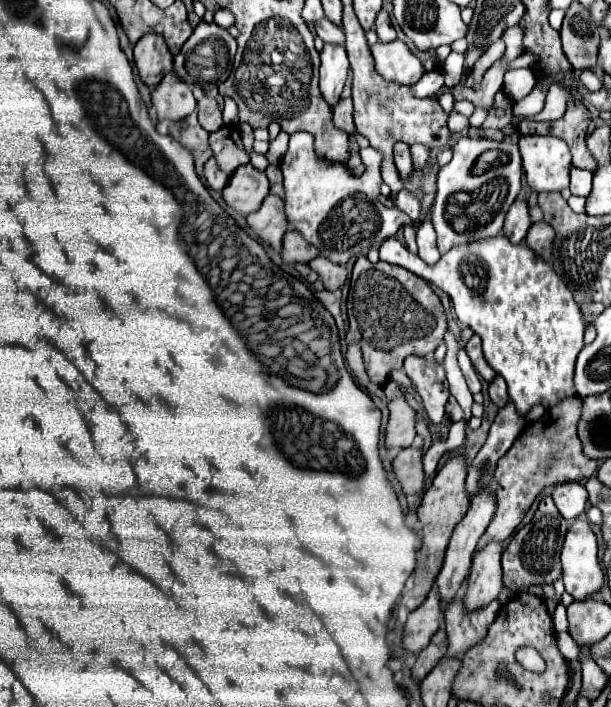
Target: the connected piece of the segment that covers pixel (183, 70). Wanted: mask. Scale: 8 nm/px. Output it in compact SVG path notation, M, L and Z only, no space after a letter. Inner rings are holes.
M201 20L197 28L193 30L187 44L181 48L181 52L175 56L175 72L185 80L187 84L199 84L203 88L211 84L219 84L233 72L233 56L237 50L235 38L227 32L227 28L217 26L215 22Z

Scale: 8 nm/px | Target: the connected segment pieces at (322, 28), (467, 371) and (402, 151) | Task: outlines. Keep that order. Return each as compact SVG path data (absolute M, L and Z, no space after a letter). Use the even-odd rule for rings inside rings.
M321 18L315 22L315 32L317 36L323 40L323 42L329 42L329 44L343 44L345 42L345 34L343 30L333 24L329 18Z
M459 348L459 352L457 352L457 360L459 360L459 368L461 368L461 372L463 372L465 380L467 380L469 390L471 392L481 392L479 376L477 376L477 372L475 372L475 368L473 368L473 364L471 364L471 360L469 360L469 356L467 356L467 352L463 348Z
M399 142L393 148L393 156L395 156L395 166L399 170L401 178L407 178L413 174L413 160L411 160L411 150L407 144Z

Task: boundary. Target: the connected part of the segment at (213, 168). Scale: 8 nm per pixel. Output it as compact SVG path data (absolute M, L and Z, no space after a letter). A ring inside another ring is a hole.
M211 158L207 164L205 164L205 180L207 184L213 188L213 190L223 190L227 180L229 180L229 174L223 172L219 166L217 166L217 160Z

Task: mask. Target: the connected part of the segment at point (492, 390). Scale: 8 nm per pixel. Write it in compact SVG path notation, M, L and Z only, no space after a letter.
M495 376L495 380L489 384L489 396L491 396L493 404L499 406L499 408L503 408L507 404L507 400L509 400L507 384L505 384L505 380L501 376Z

